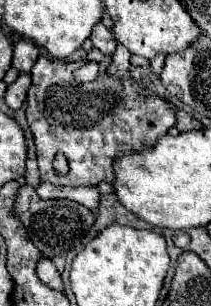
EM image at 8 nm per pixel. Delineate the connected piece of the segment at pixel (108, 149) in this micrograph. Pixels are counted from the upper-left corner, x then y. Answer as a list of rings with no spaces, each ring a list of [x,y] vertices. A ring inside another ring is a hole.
[[[93,48],[87,54],[87,62],[89,60],[97,60],[103,66],[101,76],[89,84],[77,84],[73,76],[85,60],[63,62],[41,56],[31,70],[33,82],[29,92],[35,94],[41,114],[29,114],[27,120],[35,138],[41,182],[55,186],[97,186],[101,180],[113,182],[111,164],[117,156],[135,148],[153,146],[153,140],[175,126],[177,110],[167,98],[147,90],[133,78],[117,78],[105,72],[111,66],[113,56]],[[59,152],[65,154],[69,162],[67,174],[59,174],[53,168],[53,160]]]

